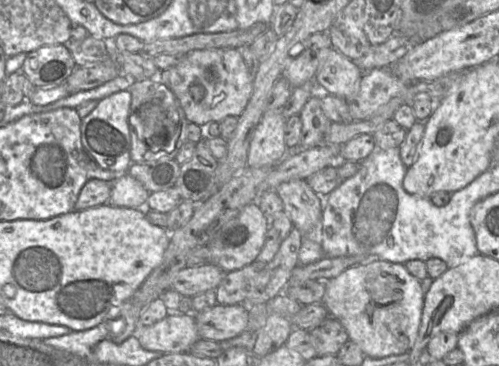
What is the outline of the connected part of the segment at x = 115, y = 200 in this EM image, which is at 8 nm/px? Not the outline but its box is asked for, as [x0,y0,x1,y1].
[107,173,150,209]

